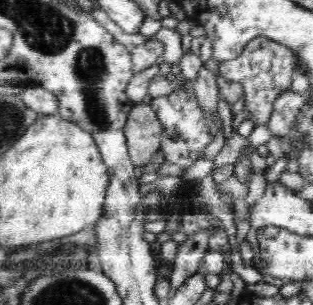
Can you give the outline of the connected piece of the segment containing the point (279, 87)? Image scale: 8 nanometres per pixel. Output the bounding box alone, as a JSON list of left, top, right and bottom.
[218,38,293,125]

